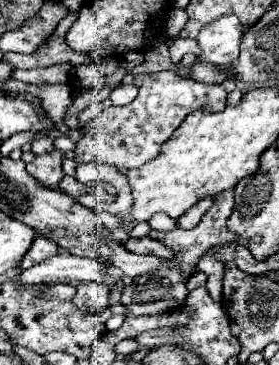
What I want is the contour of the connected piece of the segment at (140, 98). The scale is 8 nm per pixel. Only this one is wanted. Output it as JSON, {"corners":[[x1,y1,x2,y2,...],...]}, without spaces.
{"corners":[[157,71,137,75,133,79,139,95,125,107,103,109,89,125,87,133,75,147,75,161,105,161,123,169,141,167,147,161,153,161,161,155,161,145,169,141,173,131,181,121,195,109,205,107,209,111,221,111,227,105,227,92,221,85,206,85,193,79,179,77,175,71]]}

